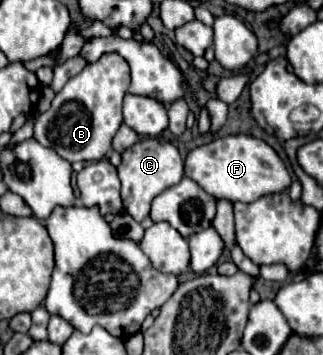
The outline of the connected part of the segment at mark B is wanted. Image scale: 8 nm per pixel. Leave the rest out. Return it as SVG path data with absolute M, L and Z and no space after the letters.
M119 54L101 56L95 64L73 76L61 92L57 92L51 108L37 116L35 138L53 148L61 158L73 162L93 162L109 154L113 136L123 124L123 96L127 94L131 82L131 68Z

